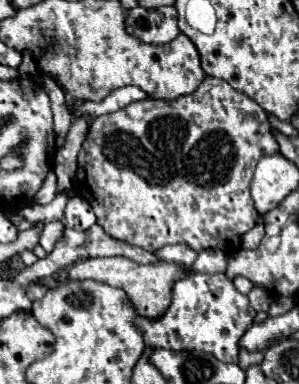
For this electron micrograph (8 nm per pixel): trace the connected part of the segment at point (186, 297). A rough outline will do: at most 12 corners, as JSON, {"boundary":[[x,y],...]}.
{"boundary":[[188,274],[146,346],[238,362],[256,310],[226,274]]}

